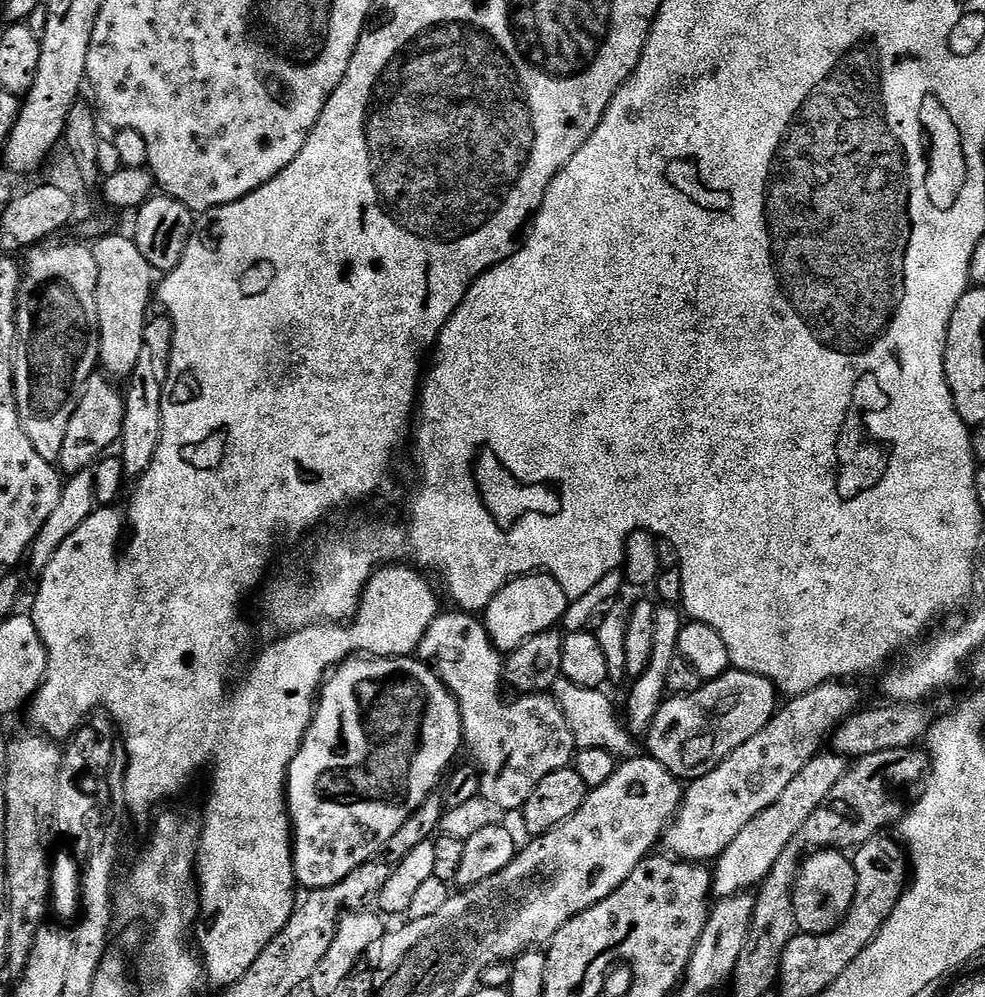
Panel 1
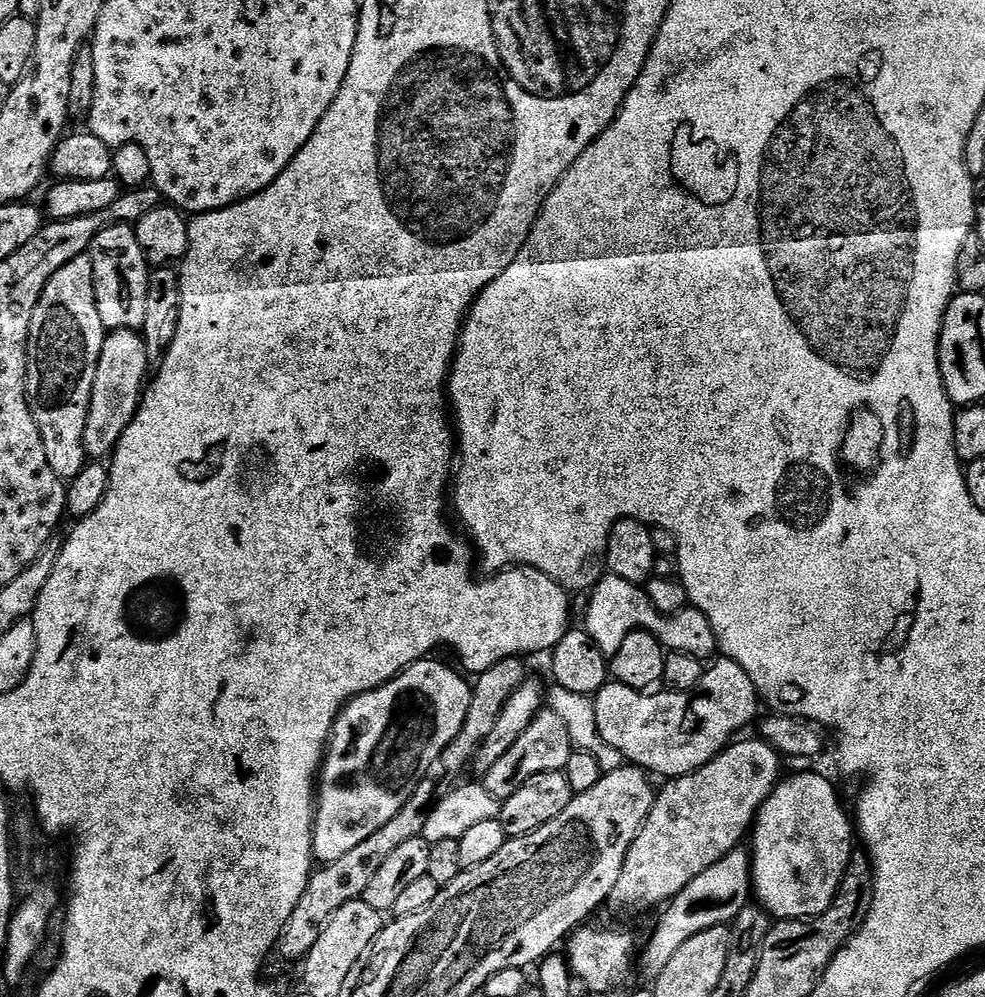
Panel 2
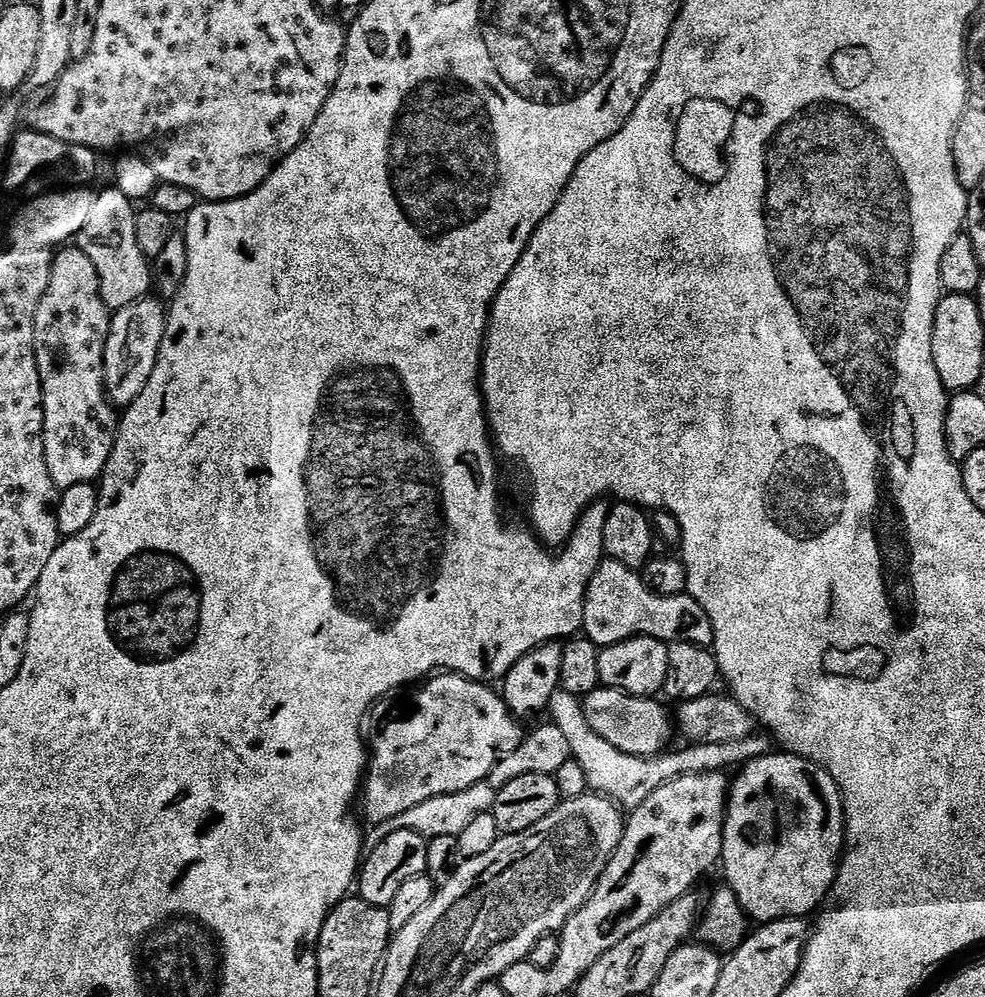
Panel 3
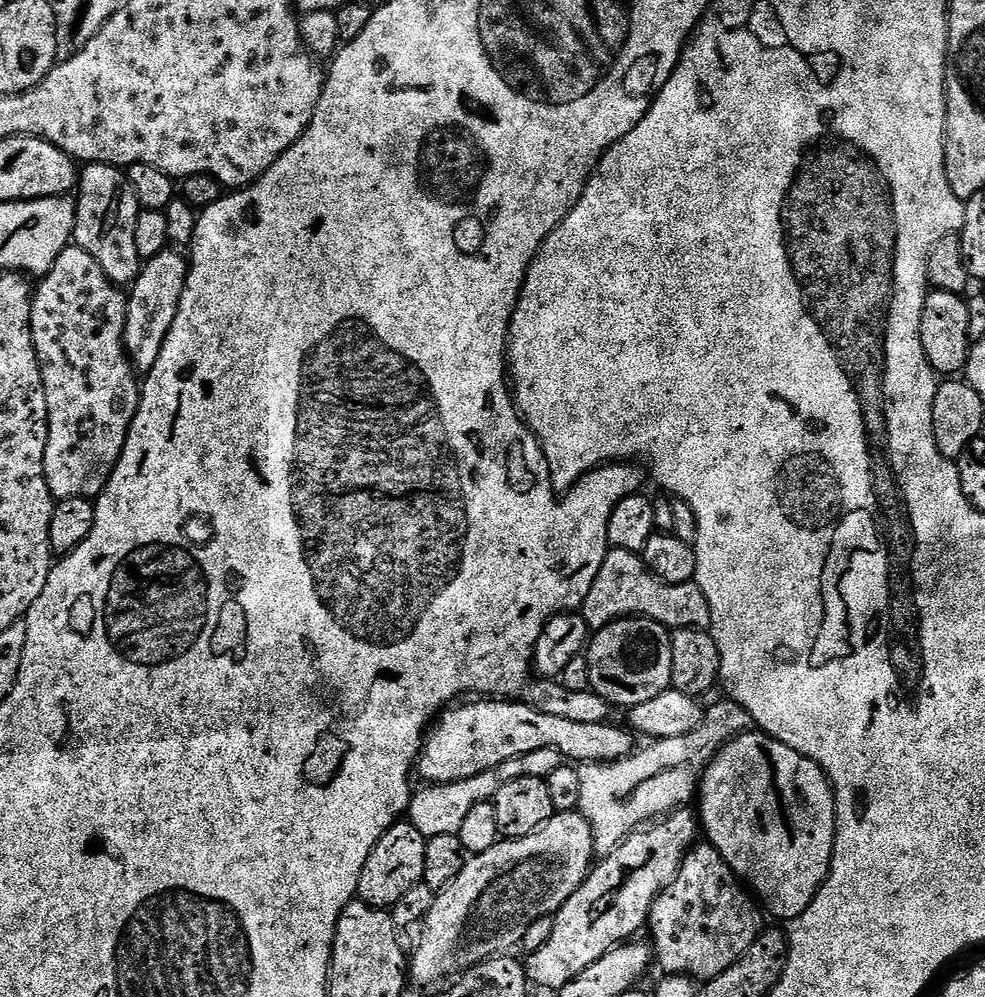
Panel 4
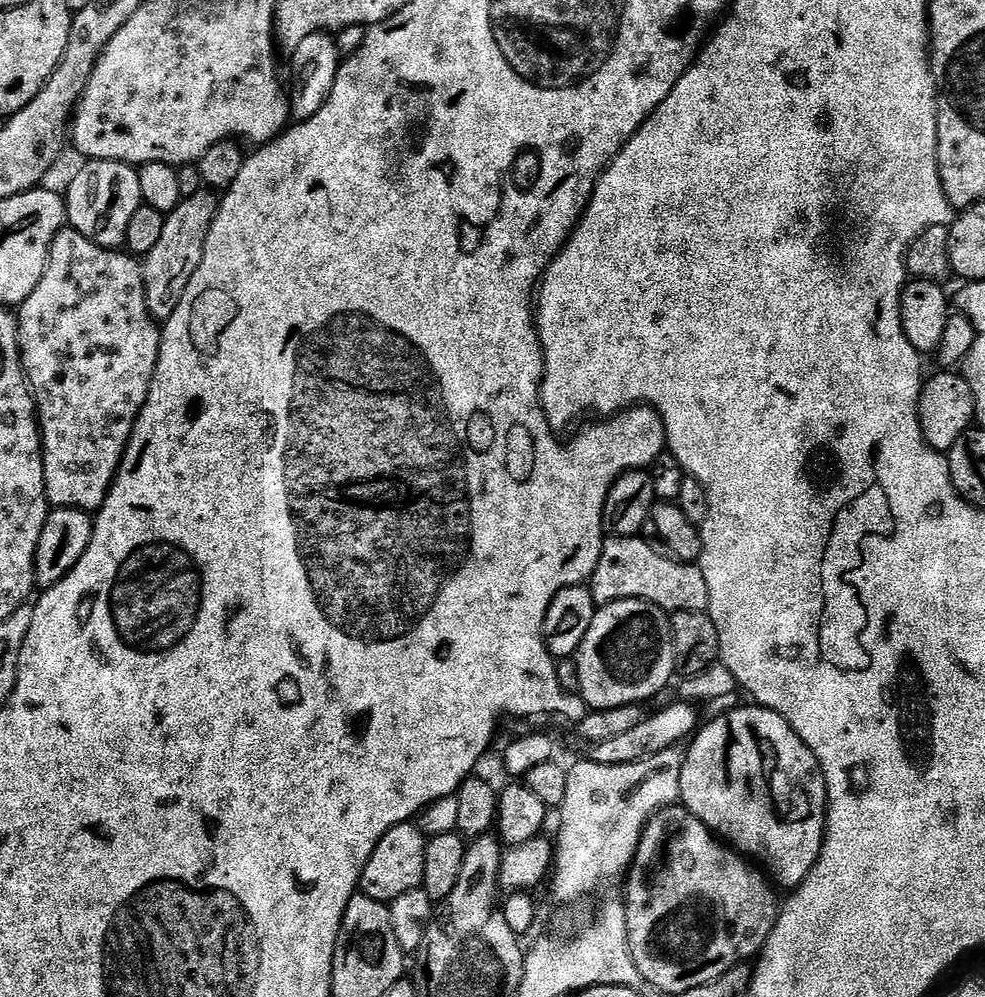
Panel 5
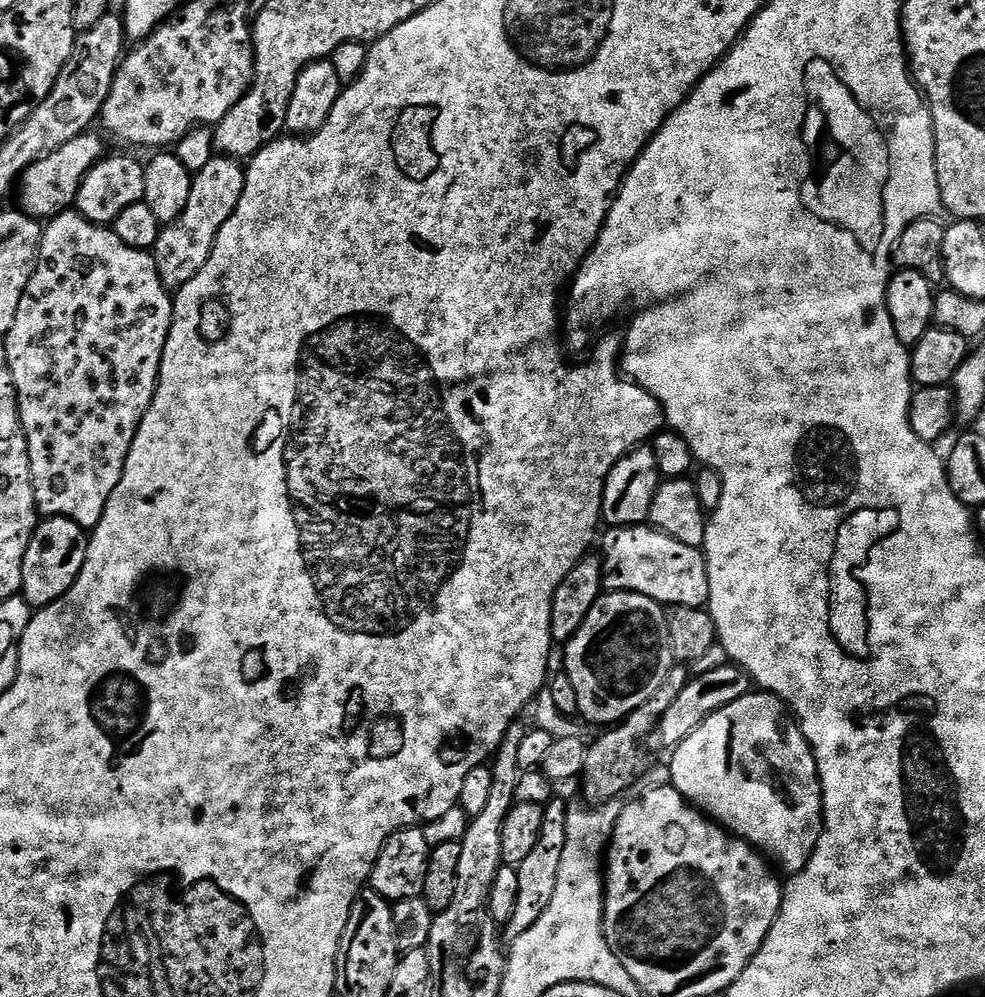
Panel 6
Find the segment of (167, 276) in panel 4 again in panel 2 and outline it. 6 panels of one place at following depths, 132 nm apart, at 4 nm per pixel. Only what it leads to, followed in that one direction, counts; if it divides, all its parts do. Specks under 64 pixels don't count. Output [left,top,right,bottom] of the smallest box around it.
[85,328,150,462]

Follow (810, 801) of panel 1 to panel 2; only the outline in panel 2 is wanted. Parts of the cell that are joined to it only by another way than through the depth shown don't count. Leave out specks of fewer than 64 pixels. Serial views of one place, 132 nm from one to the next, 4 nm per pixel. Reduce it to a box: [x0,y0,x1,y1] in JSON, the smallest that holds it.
[639,846,752,978]

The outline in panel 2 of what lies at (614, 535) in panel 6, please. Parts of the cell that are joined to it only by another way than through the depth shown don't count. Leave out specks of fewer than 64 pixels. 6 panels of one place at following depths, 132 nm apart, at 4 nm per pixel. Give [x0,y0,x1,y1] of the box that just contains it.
[582,574,718,662]

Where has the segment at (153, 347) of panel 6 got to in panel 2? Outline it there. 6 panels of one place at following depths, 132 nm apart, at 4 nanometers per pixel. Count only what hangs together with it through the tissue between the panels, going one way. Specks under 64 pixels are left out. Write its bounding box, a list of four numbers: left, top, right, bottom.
[26,255,106,482]

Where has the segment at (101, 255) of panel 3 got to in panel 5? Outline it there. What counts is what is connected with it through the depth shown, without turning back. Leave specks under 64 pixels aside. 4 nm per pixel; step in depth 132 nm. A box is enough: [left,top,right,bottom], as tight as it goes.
[66,160,144,250]

